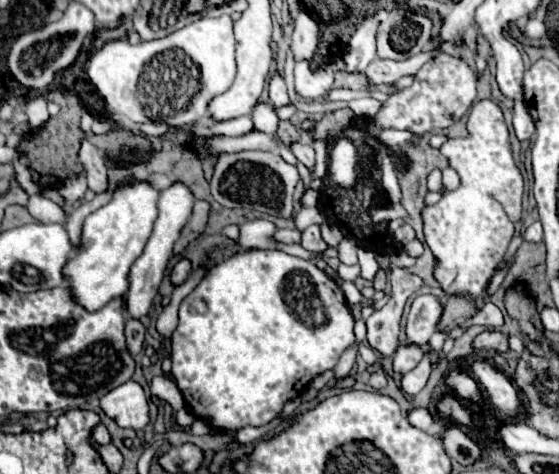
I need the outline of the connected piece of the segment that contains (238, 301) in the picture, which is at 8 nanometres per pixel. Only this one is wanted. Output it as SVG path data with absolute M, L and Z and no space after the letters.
M255 248L237 252L213 266L181 302L179 324L171 336L171 374L187 408L195 416L207 418L213 428L263 426L283 410L287 400L303 394L313 376L333 368L343 350L353 342L353 316L331 276L309 260L281 250Z

